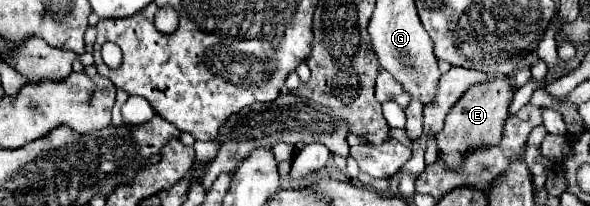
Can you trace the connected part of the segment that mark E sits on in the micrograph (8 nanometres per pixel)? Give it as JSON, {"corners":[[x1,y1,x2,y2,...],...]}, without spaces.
{"corners":[[498,77,492,83,474,85,464,93,464,97,446,115,444,129,436,135,438,157,444,157,444,165,448,165,448,169,456,169,456,165,460,165,460,157,464,157,468,149,474,149,476,145,496,145,500,141,512,95,514,83,508,77]]}

